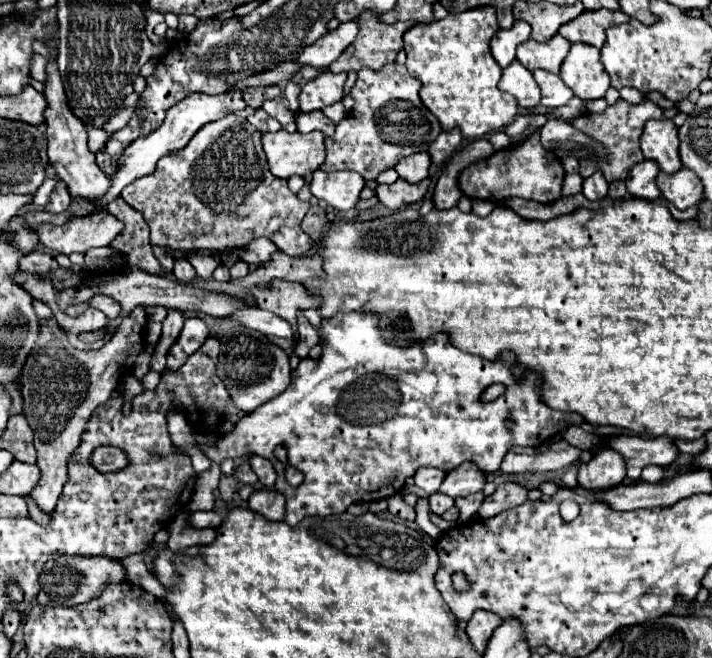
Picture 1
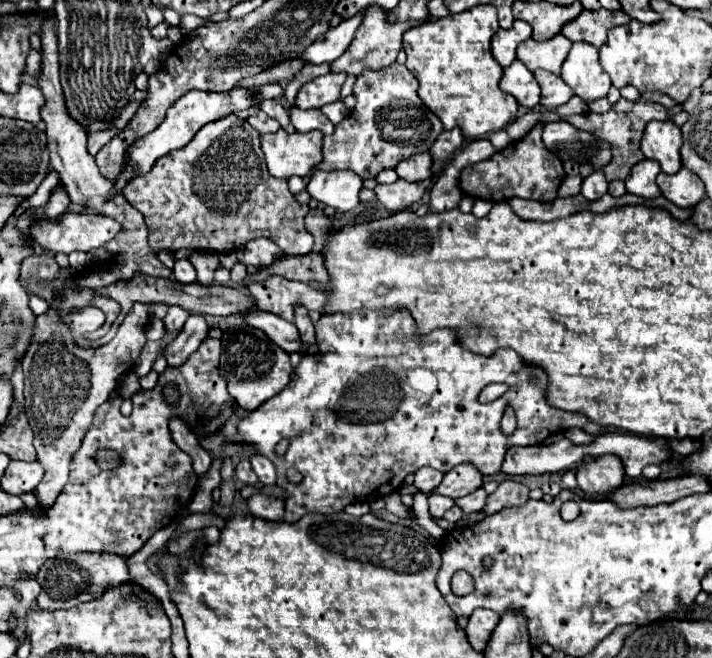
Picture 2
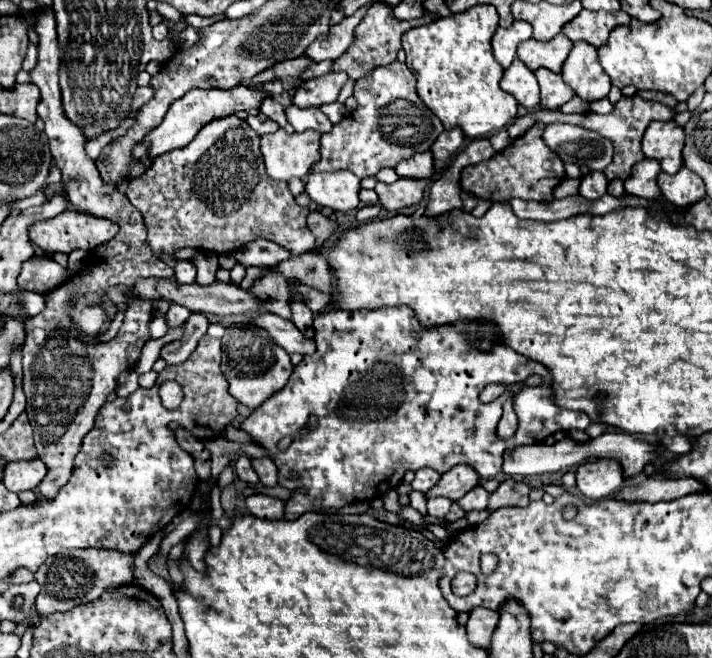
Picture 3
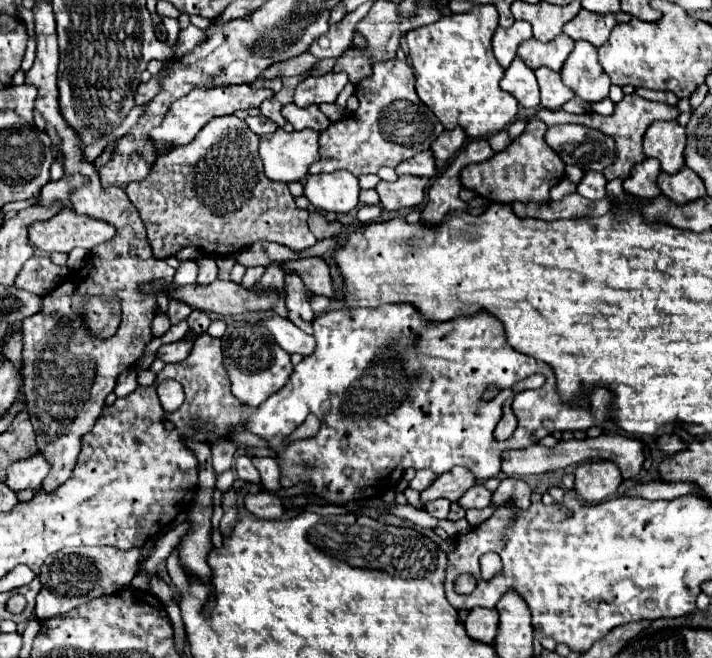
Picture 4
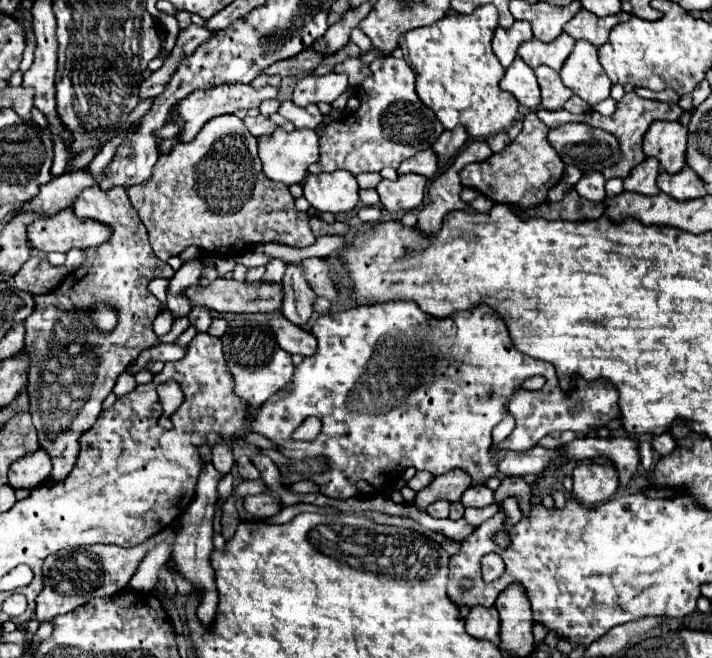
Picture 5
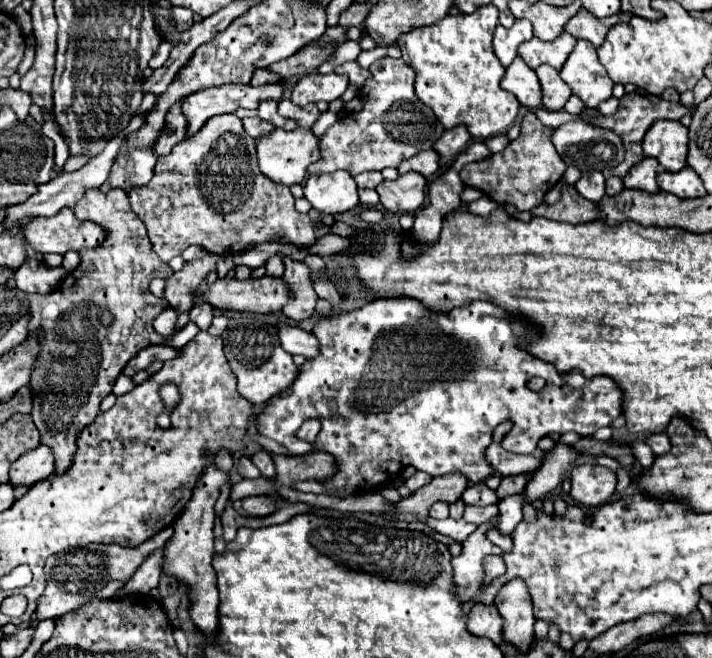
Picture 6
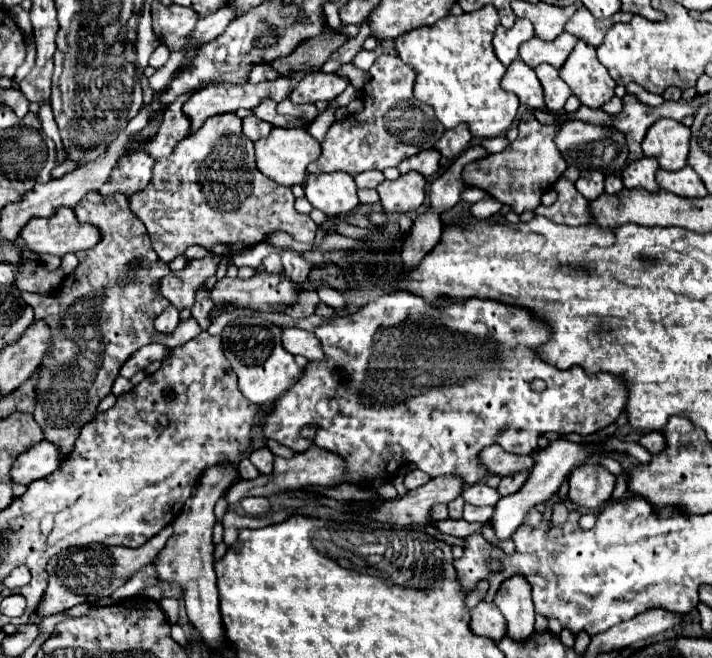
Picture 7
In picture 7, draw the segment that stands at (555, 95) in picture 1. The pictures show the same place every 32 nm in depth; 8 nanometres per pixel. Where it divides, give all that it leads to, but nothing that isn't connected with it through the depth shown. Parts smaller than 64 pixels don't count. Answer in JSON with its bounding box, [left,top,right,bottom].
[536,64,572,112]

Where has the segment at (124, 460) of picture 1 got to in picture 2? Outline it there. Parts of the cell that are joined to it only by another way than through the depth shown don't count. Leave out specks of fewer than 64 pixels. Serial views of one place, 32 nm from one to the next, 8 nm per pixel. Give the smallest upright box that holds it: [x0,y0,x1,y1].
[96,450,122,470]

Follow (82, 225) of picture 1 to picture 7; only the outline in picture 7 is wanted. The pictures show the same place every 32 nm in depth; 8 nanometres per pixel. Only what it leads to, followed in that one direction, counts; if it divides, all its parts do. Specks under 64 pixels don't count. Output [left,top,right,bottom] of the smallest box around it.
[20,208,100,256]

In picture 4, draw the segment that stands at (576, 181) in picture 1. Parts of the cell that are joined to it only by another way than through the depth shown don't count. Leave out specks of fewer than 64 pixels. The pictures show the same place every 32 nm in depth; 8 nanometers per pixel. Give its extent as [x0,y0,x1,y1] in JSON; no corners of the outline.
[550,178,576,200]

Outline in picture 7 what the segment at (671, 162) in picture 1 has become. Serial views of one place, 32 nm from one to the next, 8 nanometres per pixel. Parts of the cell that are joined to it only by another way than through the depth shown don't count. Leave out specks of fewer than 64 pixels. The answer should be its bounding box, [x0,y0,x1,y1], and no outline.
[642,120,690,170]

